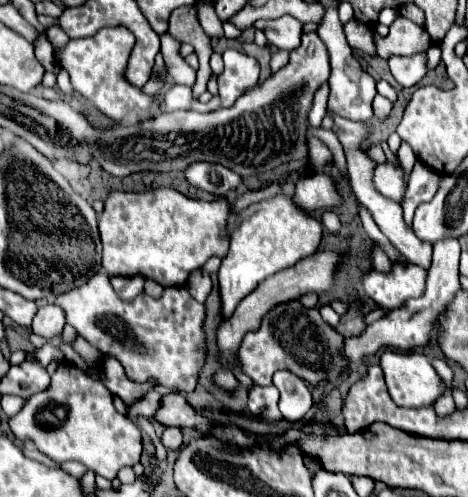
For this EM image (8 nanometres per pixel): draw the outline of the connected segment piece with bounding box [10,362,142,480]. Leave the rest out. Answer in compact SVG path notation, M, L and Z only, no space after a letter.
M70 362L58 364L56 376L52 378L50 386L44 392L30 396L26 400L24 408L14 418L10 418L10 428L18 440L22 442L32 440L38 446L38 450L50 456L54 462L62 464L66 460L76 460L76 462L82 462L88 470L108 480L114 480L120 468L138 464L142 454L142 434L136 422L116 412L116 408L112 406L112 394L100 380L90 378L84 370L80 370Z

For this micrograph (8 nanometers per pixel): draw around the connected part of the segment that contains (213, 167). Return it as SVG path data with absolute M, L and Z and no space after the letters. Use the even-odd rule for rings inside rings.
M192 164L184 170L184 178L190 186L214 194L216 198L226 196L242 184L242 178L236 176L230 168L222 168L222 164Z

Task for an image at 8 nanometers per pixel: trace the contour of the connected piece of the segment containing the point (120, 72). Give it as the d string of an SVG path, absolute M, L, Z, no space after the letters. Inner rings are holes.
M102 28L96 36L70 40L64 50L56 52L60 66L70 72L70 80L74 90L78 90L86 100L90 100L100 112L110 116L118 124L134 124L146 112L152 110L152 96L146 96L140 88L134 88L124 80L124 70L128 64L128 56L134 44L132 32L126 28Z

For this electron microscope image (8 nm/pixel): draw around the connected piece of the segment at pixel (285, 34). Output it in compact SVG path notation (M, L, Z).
M282 16L276 20L260 19L254 23L254 27L264 30L268 42L280 50L294 50L300 46L302 36L302 22L294 16Z

